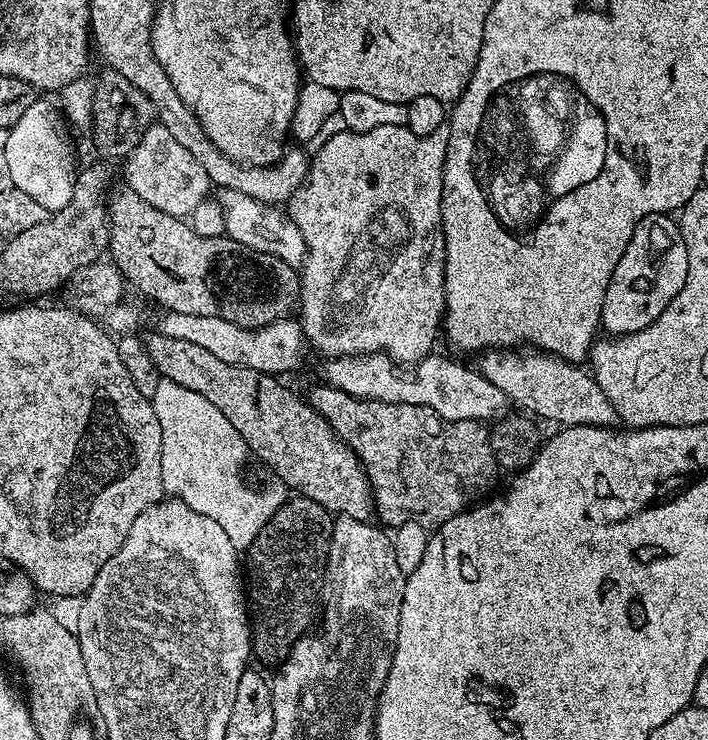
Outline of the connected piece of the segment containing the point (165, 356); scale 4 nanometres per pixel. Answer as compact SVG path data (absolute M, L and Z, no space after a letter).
M157 332L154 336L143 337L146 350L151 361L159 370L161 377L184 386L187 390L198 394L212 402L230 420L238 434L245 440L249 453L257 456L264 464L272 467L272 472L293 493L310 498L318 502L327 512L353 516L354 519L367 521L374 504L374 489L368 483L368 476L364 472L364 465L353 454L348 445L343 444L331 426L314 411L312 405L300 400L284 384L279 384L275 375L268 375L252 369L250 372L240 372L242 365L232 365L216 358L203 346L186 342L186 338L174 338Z

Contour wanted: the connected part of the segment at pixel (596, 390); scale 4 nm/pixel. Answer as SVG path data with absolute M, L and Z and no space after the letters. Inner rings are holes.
M516 350L485 351L479 357L479 360L481 360L480 364L478 364L478 371L490 382L494 382L494 386L498 386L498 390L502 390L513 405L521 404L525 408L521 408L525 413L531 414L536 418L541 416L544 420L553 420L556 426L589 424L599 428L614 428L621 423L621 418L614 406L614 402L610 402L610 398L606 398L602 386L596 381L595 375L591 371L585 370L583 372L580 369L583 367L567 360L561 360L558 356L545 354L540 350L524 351L528 352L516 353Z

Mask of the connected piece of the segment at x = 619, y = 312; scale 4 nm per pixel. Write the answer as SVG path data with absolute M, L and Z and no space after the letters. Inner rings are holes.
M668 214L642 218L606 286L600 315L603 331L615 338L646 330L682 290L687 273L688 251L679 223Z

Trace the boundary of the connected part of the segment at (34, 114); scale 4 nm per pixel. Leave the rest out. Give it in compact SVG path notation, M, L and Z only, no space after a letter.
M37 98L18 122L9 129L6 140L6 164L13 187L25 191L34 202L41 203L51 214L66 206L73 194L76 165L74 150L64 130L64 120L59 109Z

